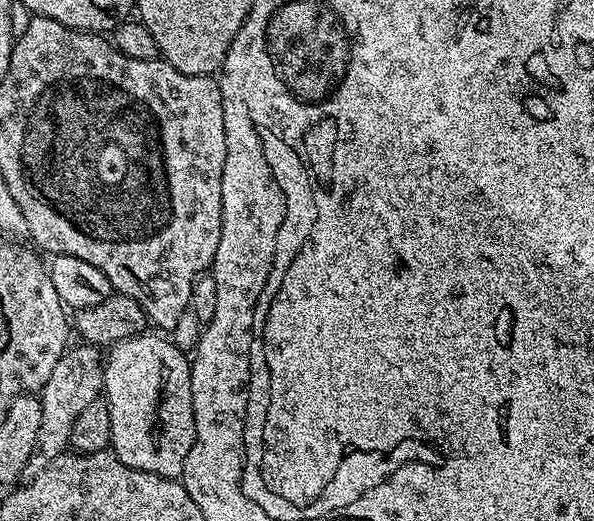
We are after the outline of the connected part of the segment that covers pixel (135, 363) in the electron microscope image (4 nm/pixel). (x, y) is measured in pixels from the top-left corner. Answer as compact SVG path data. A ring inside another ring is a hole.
M143 334L109 345L102 369L102 392L110 419L110 448L115 456L136 470L157 476L181 477L188 450L194 441L194 411L192 410L191 361L187 353L177 349L165 335Z

